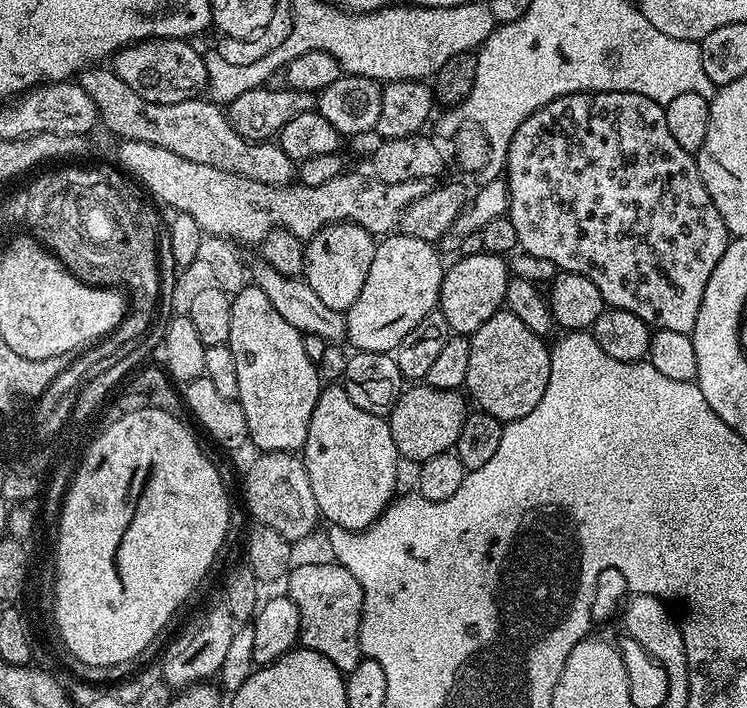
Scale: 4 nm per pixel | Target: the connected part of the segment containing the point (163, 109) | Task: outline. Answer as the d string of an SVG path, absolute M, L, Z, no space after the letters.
M90 66L79 73L78 82L86 94L94 100L96 111L101 122L119 139L150 142L162 146L171 153L178 154L199 165L214 166L216 169L246 176L252 181L266 182L268 185L284 185L291 183L297 173L295 161L289 158L279 143L273 141L248 141L234 130L223 107L211 99L199 96L176 103L147 102L136 90L133 90L108 66Z

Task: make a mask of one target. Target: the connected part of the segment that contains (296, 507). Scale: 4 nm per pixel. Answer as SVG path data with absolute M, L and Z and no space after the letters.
M265 452L257 457L244 480L249 510L260 524L278 530L290 542L313 535L321 514L314 502L314 490L310 490L310 474L306 474L303 459L295 452Z

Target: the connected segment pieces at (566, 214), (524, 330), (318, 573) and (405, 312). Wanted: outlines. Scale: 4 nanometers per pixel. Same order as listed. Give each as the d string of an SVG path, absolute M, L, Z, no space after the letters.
M575 92L566 94L562 98L554 98L554 102L534 110L534 114L530 114L530 118L526 118L526 122L522 122L518 130L514 130L514 138L510 140L508 147L506 183L508 186L506 217L514 224L517 242L521 249L525 248L536 260L557 264L561 273L573 272L590 278L590 282L598 286L598 294L602 294L607 307L630 310L630 314L638 314L638 318L645 320L653 329L692 333L694 322L698 322L702 294L706 294L706 282L710 282L714 266L718 266L722 254L728 248L730 233L722 222L722 214L718 214L718 206L714 206L702 182L695 155L682 150L682 146L678 146L678 141L670 135L670 130L666 126L664 105L642 94L629 92Z
M501 310L482 322L468 340L470 366L464 383L467 395L476 399L475 407L501 422L526 418L526 414L542 402L546 382L550 382L552 353L549 345L544 343L545 337L534 334L534 330L513 312Z
M329 562L295 566L289 571L286 583L287 596L292 599L294 606L298 606L299 643L330 658L340 673L352 672L362 658L360 623L364 617L364 595L362 586L358 586L358 578L354 578L354 574L350 574L350 570L342 565Z
M389 234L383 237L376 245L374 262L370 262L370 274L366 274L366 286L362 286L362 294L358 294L354 306L350 306L346 313L347 343L352 343L353 349L362 352L391 353L398 346L398 342L402 342L402 338L410 334L410 329L417 322L422 322L422 318L439 305L440 287L444 281L445 271L446 264L440 252L422 238L410 238L403 234Z

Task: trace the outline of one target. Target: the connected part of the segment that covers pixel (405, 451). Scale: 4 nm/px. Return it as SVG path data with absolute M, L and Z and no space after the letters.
M426 382L405 387L394 410L386 417L390 434L394 438L394 446L400 457L405 461L423 462L455 449L456 439L462 430L462 422L470 411L469 405L464 405L465 397L460 395L459 391L431 388Z

